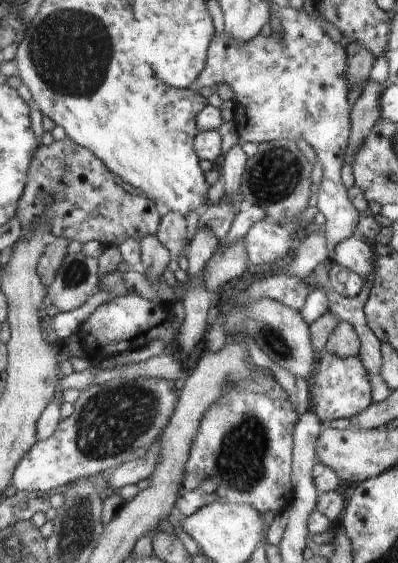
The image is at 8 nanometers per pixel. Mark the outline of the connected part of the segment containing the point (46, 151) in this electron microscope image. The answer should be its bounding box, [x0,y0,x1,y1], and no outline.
[16,139,162,248]

